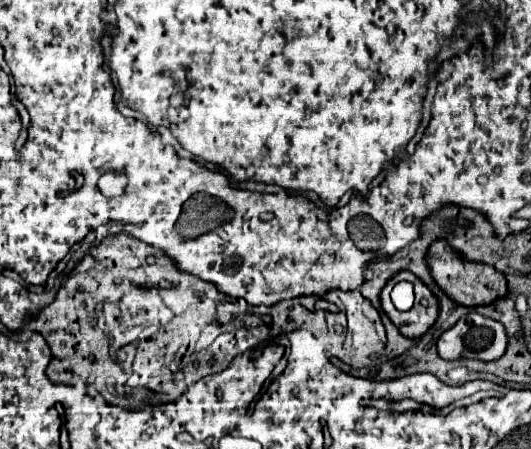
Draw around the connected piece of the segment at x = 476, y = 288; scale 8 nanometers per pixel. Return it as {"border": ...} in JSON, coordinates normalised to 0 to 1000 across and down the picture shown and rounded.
{"border":[[[840,530],[821,535],[810,548],[806,561],[806,592],[814,601],[817,624],[825,628],[825,637],[863,677],[870,682],[911,682],[911,677],[927,677],[938,664],[953,664],[957,659],[957,628],[949,624],[949,610],[938,606],[930,592],[919,588],[904,588],[904,584],[878,584],[870,579],[844,543]]]}

